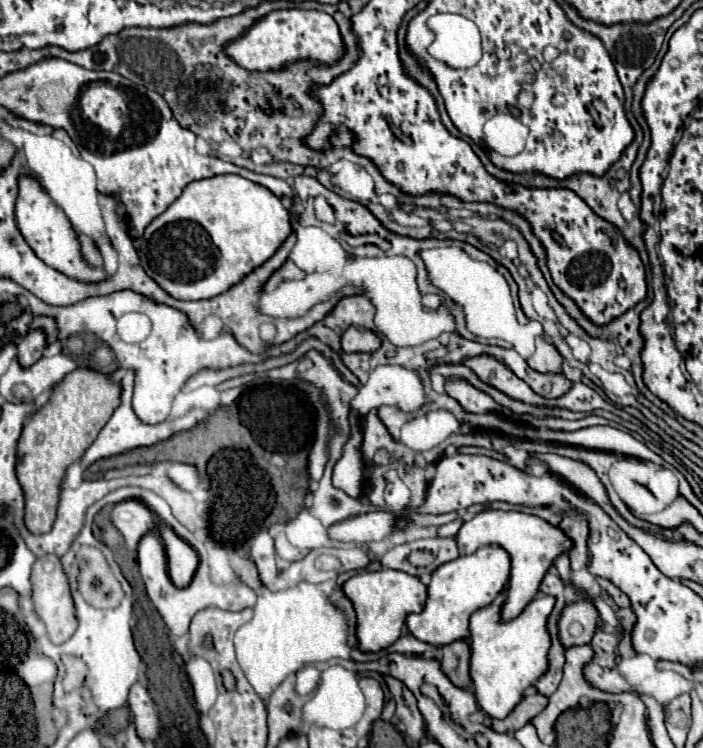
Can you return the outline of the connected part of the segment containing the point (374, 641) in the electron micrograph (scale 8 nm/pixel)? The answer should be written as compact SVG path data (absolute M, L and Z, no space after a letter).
M382 568L378 572L358 572L344 582L342 590L356 612L356 638L362 652L378 652L394 644L402 634L406 616L410 612L420 612L426 602L426 586L420 578L390 568Z

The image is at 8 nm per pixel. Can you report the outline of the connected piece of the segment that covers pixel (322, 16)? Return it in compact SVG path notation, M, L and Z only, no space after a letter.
M272 10L254 20L254 24L236 40L224 46L224 54L246 70L278 70L300 58L312 58L320 64L334 64L344 54L340 30L334 18L322 10Z

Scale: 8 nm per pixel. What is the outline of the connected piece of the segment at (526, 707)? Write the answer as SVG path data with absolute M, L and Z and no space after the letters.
M532 694L526 696L518 702L518 706L502 720L490 720L488 716L484 718L484 724L494 732L516 732L518 728L522 728L524 724L528 724L536 714L540 714L544 710L544 706L548 704L548 698L542 694Z

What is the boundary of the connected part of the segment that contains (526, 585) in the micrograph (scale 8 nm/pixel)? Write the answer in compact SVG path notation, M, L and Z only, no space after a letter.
M484 510L476 514L470 522L462 524L456 542L460 554L472 554L482 544L500 546L510 554L512 568L510 568L508 588L506 588L506 600L502 604L502 614L500 614L502 620L512 620L526 608L526 604L536 596L540 580L552 566L554 558L562 554L568 546L572 546L572 540L568 540L564 532L560 532L558 528L552 528L548 522L540 520L538 516L516 512L516 510L510 512Z

